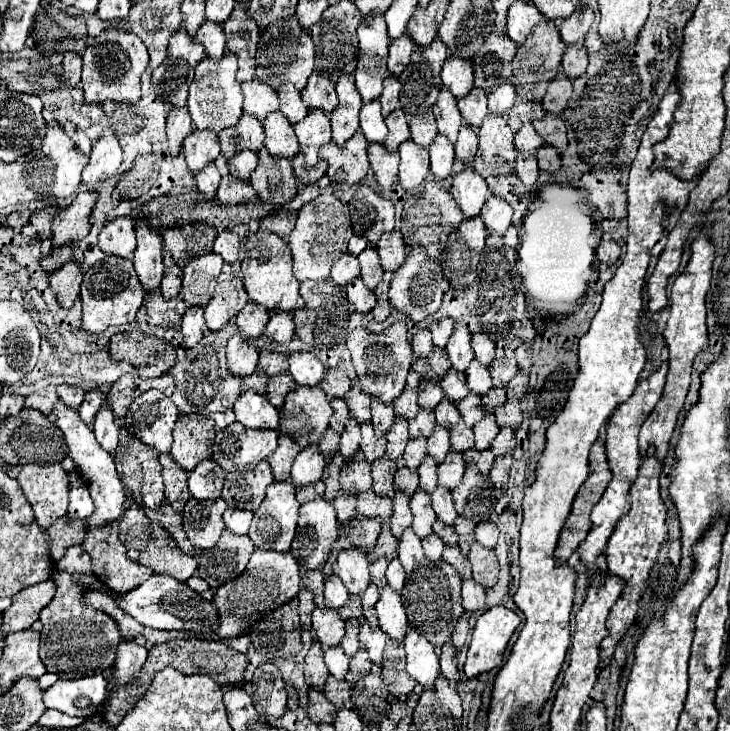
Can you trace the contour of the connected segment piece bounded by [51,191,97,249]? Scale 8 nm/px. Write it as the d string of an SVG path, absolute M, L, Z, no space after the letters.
M91 191L79 193L75 197L75 201L61 209L55 219L53 219L53 227L51 227L51 241L53 241L53 249L61 247L61 245L69 245L71 241L81 241L87 237L89 233L89 213L91 207L95 205L97 195Z

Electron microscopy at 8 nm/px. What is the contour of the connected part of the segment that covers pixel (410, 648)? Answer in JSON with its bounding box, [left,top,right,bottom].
[403,631,439,689]

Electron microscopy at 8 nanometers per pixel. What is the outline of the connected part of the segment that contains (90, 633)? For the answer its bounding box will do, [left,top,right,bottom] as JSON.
[39,545,119,679]

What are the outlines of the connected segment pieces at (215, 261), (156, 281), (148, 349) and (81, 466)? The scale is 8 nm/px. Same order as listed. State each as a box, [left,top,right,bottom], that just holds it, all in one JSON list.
[[179,253,223,307],[133,221,163,293],[109,331,175,379],[55,401,127,531]]

